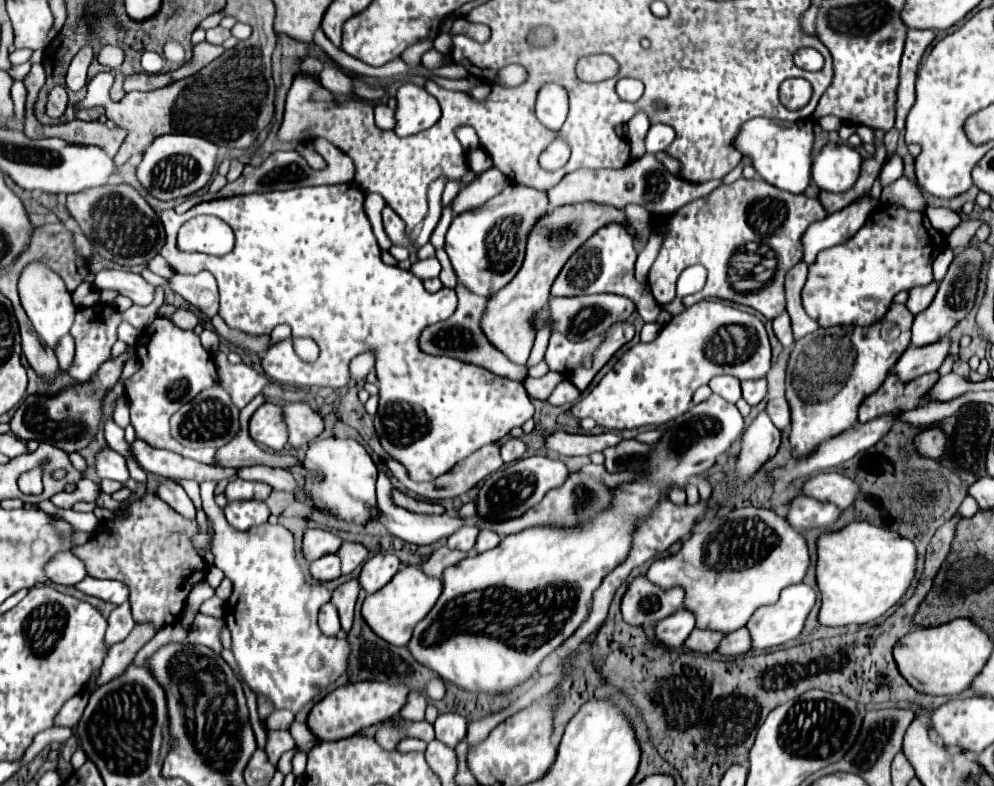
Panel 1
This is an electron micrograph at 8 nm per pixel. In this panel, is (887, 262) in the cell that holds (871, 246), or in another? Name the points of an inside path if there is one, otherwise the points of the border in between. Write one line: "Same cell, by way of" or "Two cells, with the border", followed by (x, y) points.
Same cell, by way of (889, 257)

